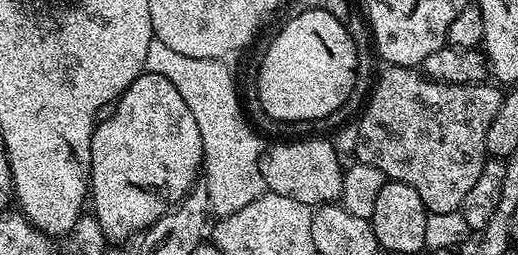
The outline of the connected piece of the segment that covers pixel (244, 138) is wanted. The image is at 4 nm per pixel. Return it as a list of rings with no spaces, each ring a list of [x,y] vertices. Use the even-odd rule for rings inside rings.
[[[155,36],[146,50],[146,60],[144,61],[147,73],[161,75],[164,79],[170,80],[170,84],[177,89],[186,106],[190,108],[190,114],[194,116],[199,135],[202,136],[204,185],[207,188],[208,207],[209,211],[218,218],[228,217],[238,212],[253,200],[258,199],[266,190],[262,167],[264,144],[261,144],[257,134],[244,116],[234,78],[225,64],[223,59],[185,56],[182,52],[167,47],[162,40],[158,40]]]

